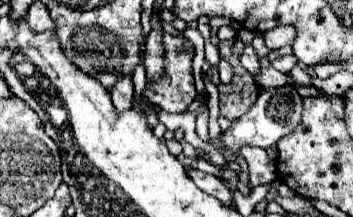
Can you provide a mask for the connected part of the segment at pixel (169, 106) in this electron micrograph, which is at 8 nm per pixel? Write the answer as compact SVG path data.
M164 34L164 50L166 72L158 82L146 86L144 96L166 112L186 112L196 98L194 78L190 74L194 48L188 40Z

